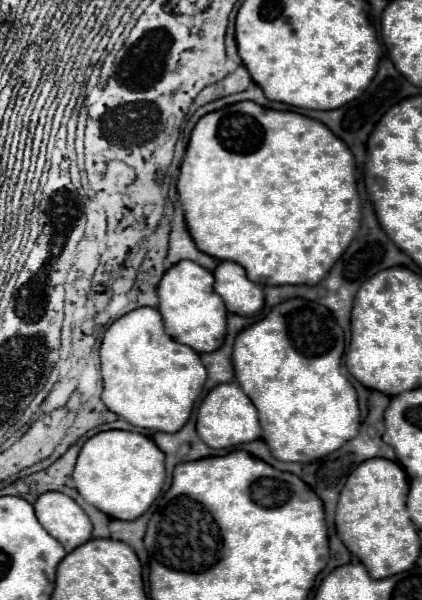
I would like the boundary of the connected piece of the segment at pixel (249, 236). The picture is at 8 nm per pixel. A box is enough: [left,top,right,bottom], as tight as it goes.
[177,102,361,286]

